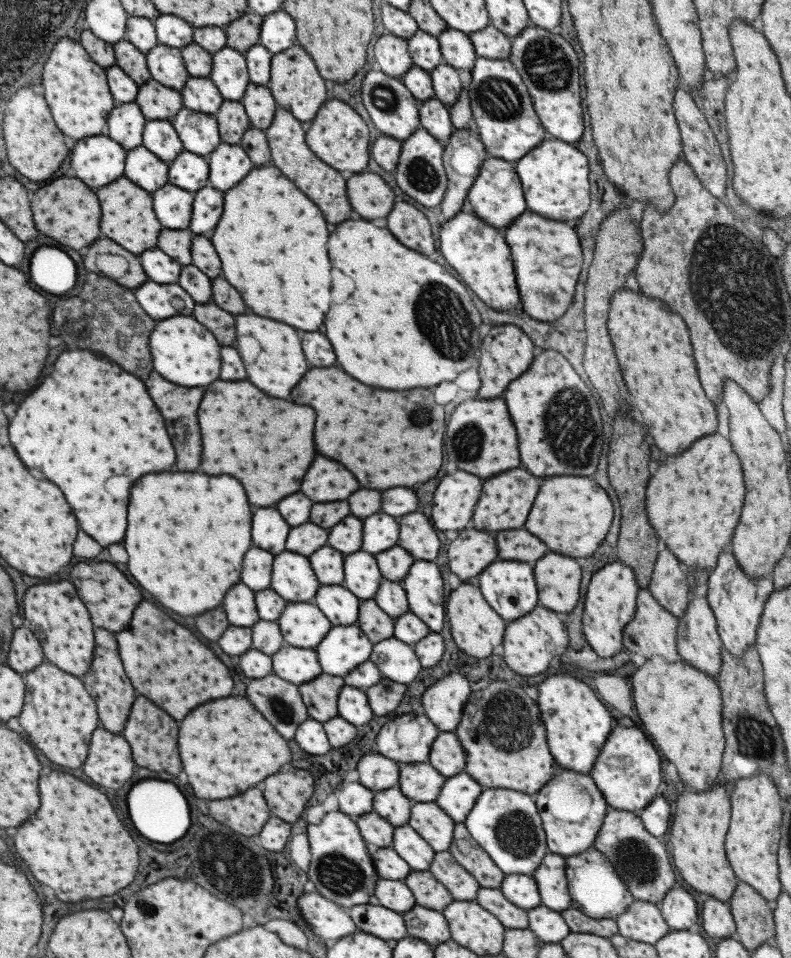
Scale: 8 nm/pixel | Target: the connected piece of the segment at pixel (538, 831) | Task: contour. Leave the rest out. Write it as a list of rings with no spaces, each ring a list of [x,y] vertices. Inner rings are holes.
[[[482,790],[463,824],[475,841],[505,875],[530,875],[548,852],[541,818],[531,796],[515,790]]]

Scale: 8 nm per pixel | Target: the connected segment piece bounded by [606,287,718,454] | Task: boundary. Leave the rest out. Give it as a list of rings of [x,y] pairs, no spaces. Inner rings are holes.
[[[623,287],[611,295],[606,327],[635,406],[639,412],[657,412],[641,414],[641,418],[659,450],[677,454],[699,436],[715,430],[717,412],[697,382],[691,344],[681,316],[677,316],[669,305],[665,306],[661,299]]]

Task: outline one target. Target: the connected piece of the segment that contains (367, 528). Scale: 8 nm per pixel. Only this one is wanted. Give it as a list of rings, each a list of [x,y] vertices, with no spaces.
[[[383,512],[371,514],[361,522],[361,550],[369,554],[383,552],[397,544],[399,532],[397,532],[397,522],[391,516],[385,516]]]

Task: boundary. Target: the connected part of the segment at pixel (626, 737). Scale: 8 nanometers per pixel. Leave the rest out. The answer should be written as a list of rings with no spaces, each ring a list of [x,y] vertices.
[[[615,726],[605,738],[589,776],[603,794],[609,809],[639,812],[657,795],[657,786],[661,782],[659,756],[641,730]]]

